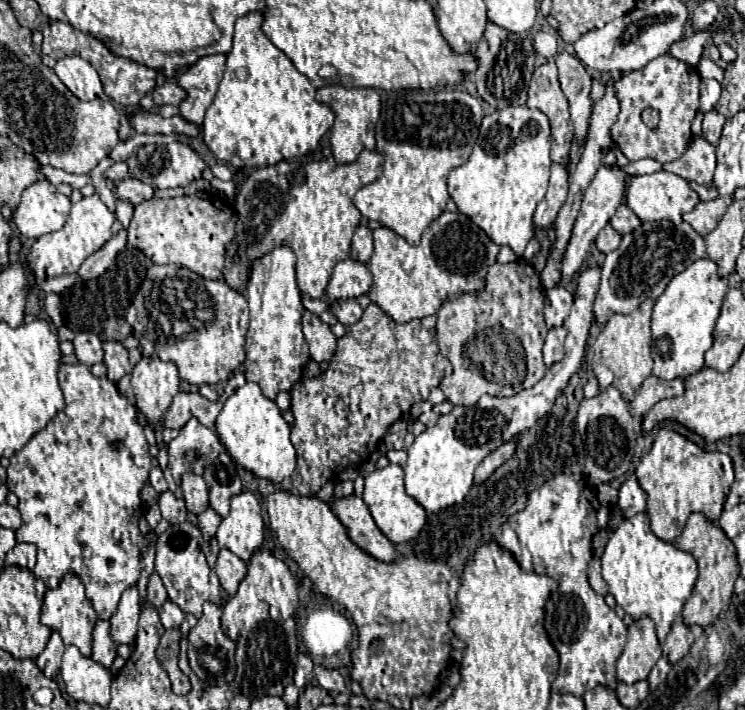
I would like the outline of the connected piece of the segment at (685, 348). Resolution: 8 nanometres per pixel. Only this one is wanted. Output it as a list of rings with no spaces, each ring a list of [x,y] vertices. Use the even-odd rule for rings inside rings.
[[[701,258],[677,274],[655,300],[651,318],[653,374],[661,380],[687,378],[703,368],[703,356],[713,342],[713,326],[727,294],[727,280],[717,276],[717,264]]]

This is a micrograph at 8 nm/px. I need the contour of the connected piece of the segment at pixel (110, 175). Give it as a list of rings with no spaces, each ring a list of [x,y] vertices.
[[[115,162],[115,164],[105,172],[105,178],[107,178],[107,180],[113,180],[113,182],[127,178],[127,164],[125,164],[125,162]]]

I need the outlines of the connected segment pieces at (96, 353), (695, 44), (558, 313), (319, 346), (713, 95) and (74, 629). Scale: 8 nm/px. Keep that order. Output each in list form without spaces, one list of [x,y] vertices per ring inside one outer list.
[[[79,332],[73,340],[75,356],[81,364],[97,364],[103,360],[103,350],[101,350],[101,338],[91,332]]]
[[[693,32],[689,34],[687,38],[675,42],[671,48],[669,48],[669,56],[685,62],[685,64],[691,64],[691,66],[697,66],[699,58],[701,58],[701,52],[703,52],[703,46],[707,44],[711,32]]]
[[[563,286],[545,292],[545,322],[549,328],[561,326],[573,306],[573,294]]]
[[[305,312],[303,314],[303,334],[305,334],[305,340],[309,344],[311,358],[319,364],[329,362],[331,356],[335,354],[335,348],[337,348],[335,346],[337,338],[329,330],[329,326],[323,324],[319,320],[319,316],[315,316],[311,312]]]
[[[701,80],[701,112],[709,112],[715,108],[721,96],[721,84],[717,80]]]
[[[65,576],[63,582],[55,590],[47,590],[45,602],[43,602],[43,612],[41,612],[41,622],[51,628],[53,632],[59,632],[65,646],[77,646],[83,656],[91,656],[91,632],[97,624],[97,614],[91,608],[89,600],[85,598],[85,588],[77,576]]]

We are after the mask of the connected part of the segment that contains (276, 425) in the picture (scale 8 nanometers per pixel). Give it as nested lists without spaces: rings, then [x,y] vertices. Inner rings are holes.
[[[247,382],[245,386],[237,388],[233,396],[227,398],[221,414],[217,416],[215,430],[227,454],[253,476],[269,480],[273,484],[281,484],[293,474],[295,448],[289,440],[289,424],[281,416],[277,404],[263,396],[261,388],[255,382]]]

